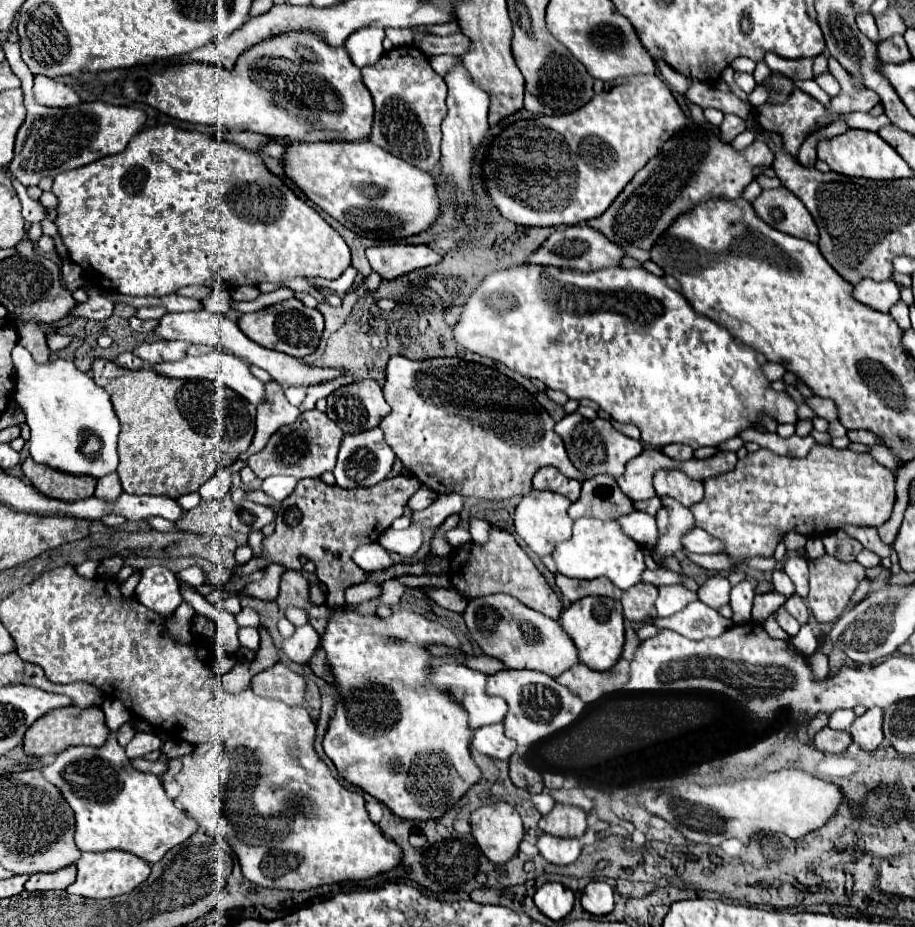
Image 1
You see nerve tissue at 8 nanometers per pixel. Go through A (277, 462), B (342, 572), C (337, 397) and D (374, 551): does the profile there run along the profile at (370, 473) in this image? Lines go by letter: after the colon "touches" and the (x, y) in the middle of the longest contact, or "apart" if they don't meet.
A: touches (337, 452)
B: touches (360, 487)
C: touches (361, 430)
D: apart

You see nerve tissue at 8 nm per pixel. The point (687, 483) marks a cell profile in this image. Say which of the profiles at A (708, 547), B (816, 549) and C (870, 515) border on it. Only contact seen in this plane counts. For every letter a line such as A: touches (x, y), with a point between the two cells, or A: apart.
A: apart
B: apart
C: touches (703, 496)

